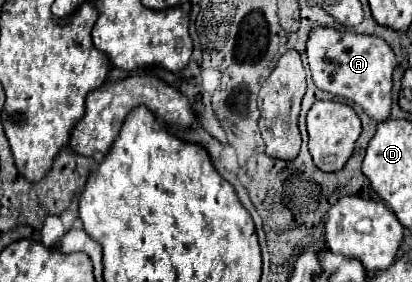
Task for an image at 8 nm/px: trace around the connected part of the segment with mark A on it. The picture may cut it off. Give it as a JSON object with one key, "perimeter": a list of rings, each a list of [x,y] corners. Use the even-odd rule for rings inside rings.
{"perimeter":[[[313,25],[307,39],[307,63],[313,75],[313,83],[331,95],[345,97],[353,103],[359,103],[365,113],[377,123],[389,119],[391,109],[391,89],[393,89],[393,67],[395,53],[385,43],[385,39],[377,35],[355,33],[351,29],[333,29],[327,25]]]}

